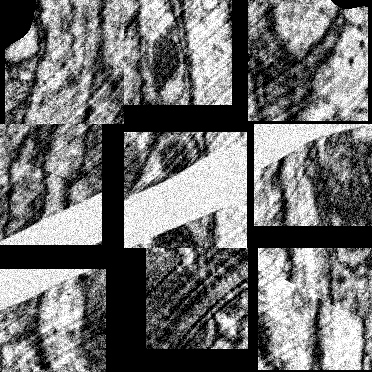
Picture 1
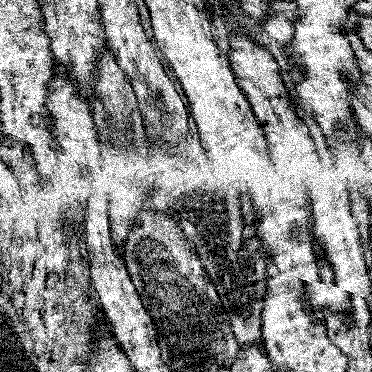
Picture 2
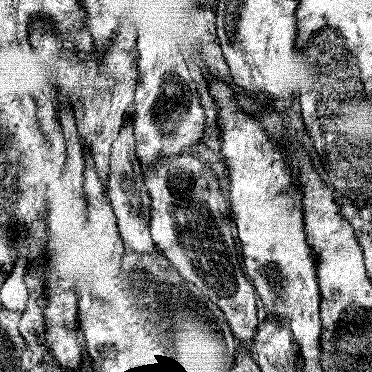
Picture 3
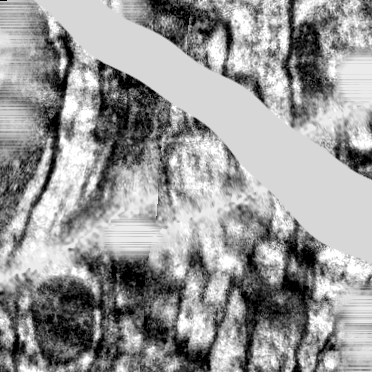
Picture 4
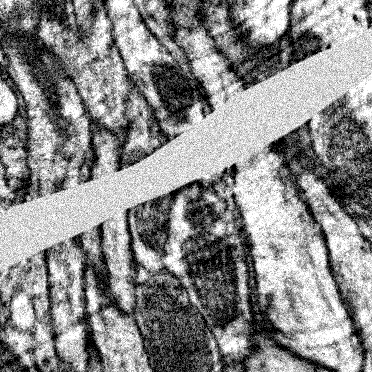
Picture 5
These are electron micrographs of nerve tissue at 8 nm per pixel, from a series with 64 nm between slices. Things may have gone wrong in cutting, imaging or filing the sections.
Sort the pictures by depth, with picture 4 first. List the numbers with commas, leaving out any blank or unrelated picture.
4, 3, 5, 1, 2

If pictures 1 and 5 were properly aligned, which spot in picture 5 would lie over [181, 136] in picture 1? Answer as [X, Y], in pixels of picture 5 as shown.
[205, 182]

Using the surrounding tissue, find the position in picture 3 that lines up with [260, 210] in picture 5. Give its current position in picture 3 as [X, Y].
[247, 167]

